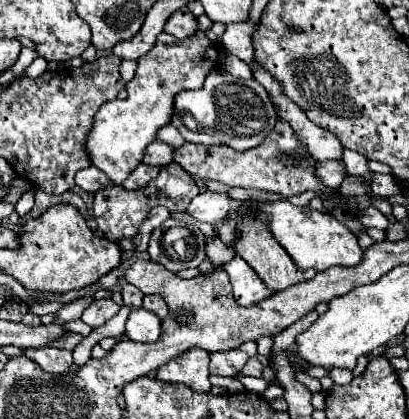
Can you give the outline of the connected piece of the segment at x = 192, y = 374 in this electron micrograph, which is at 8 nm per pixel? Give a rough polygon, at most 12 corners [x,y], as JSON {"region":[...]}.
{"region":[[190,348],[160,366],[156,378],[208,392],[210,354]]}

